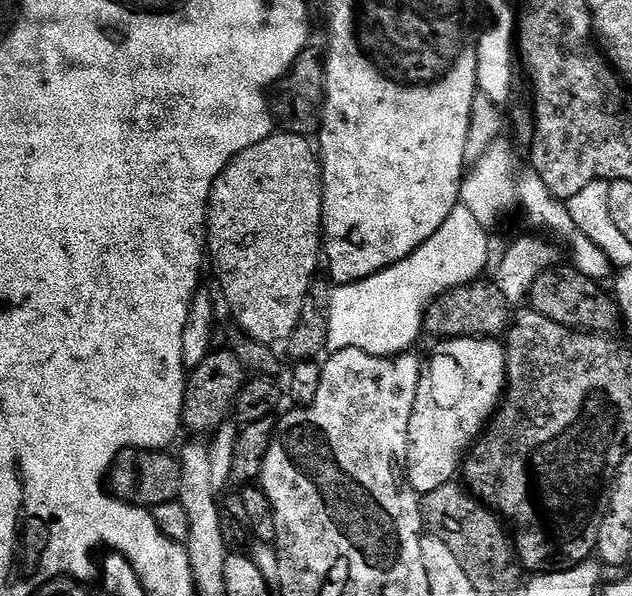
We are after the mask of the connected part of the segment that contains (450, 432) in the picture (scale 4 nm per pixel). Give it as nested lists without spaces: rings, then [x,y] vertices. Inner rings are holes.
[[[461,338],[458,340],[445,339],[444,344],[440,348],[440,352],[436,352],[432,356],[432,361],[427,361],[426,367],[420,374],[420,385],[418,386],[418,394],[416,401],[412,407],[410,414],[410,426],[408,427],[408,462],[406,465],[406,479],[417,494],[433,492],[438,490],[444,484],[451,484],[457,479],[458,473],[462,468],[462,461],[465,459],[466,453],[475,445],[478,437],[483,433],[486,425],[491,421],[494,413],[497,411],[498,405],[501,403],[502,397],[506,391],[506,373],[508,370],[508,358],[506,348],[499,339],[496,338]]]

